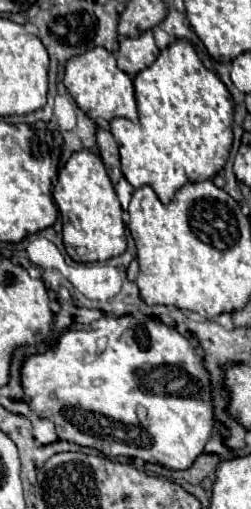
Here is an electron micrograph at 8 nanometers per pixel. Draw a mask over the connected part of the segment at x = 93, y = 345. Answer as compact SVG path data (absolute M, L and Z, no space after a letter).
M125 314L119 318L117 316L103 316L103 318L95 320L91 326L71 324L69 328L65 328L61 332L61 336L53 348L49 348L43 354L31 354L23 360L23 364L21 364L21 386L25 392L23 400L29 404L31 412L35 412L39 418L51 420L55 424L55 432L57 432L59 440L87 446L87 448L95 448L101 454L105 454L107 458L115 458L115 456L141 458L145 462L155 462L155 464L161 464L165 468L185 470L203 452L203 446L211 438L211 432L215 426L213 402L211 402L211 394L209 394L209 378L207 378L205 368L201 366L201 356L195 354L195 350L189 346L189 340L185 336L181 336L175 330L169 330L165 324L155 324L151 318L139 320L131 314Z

